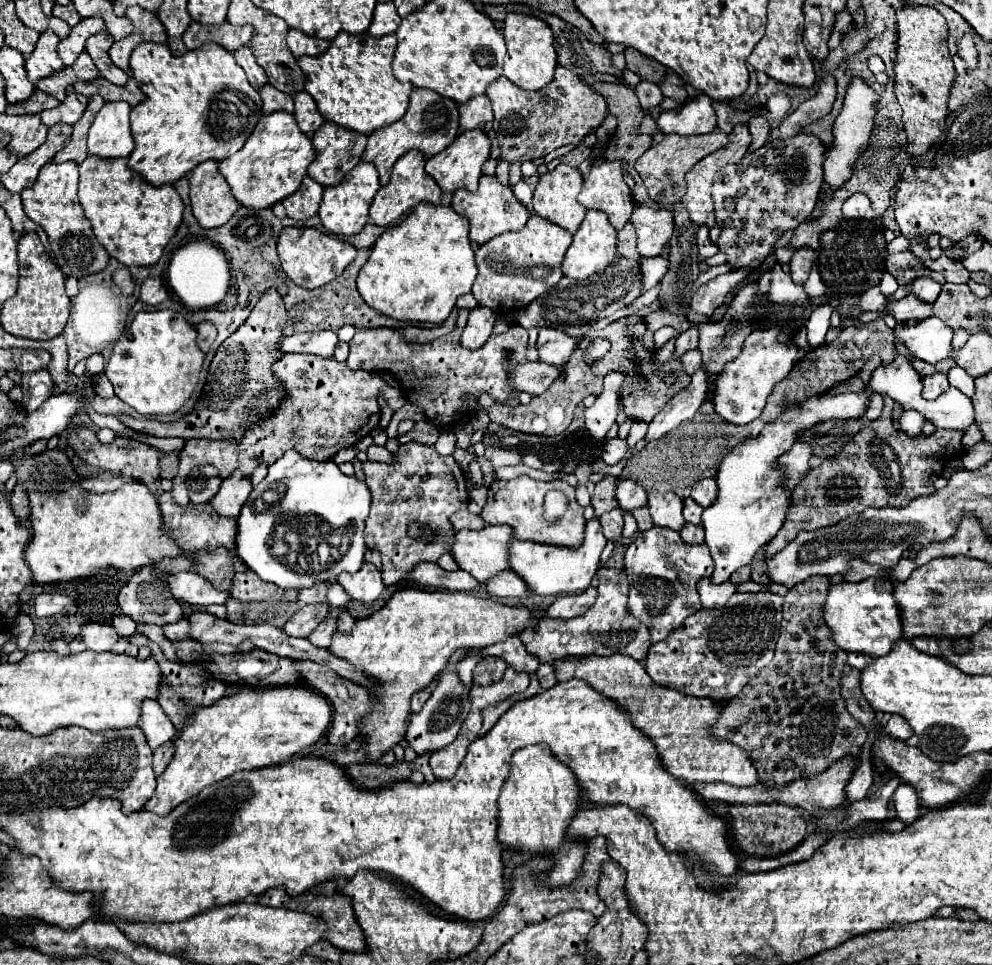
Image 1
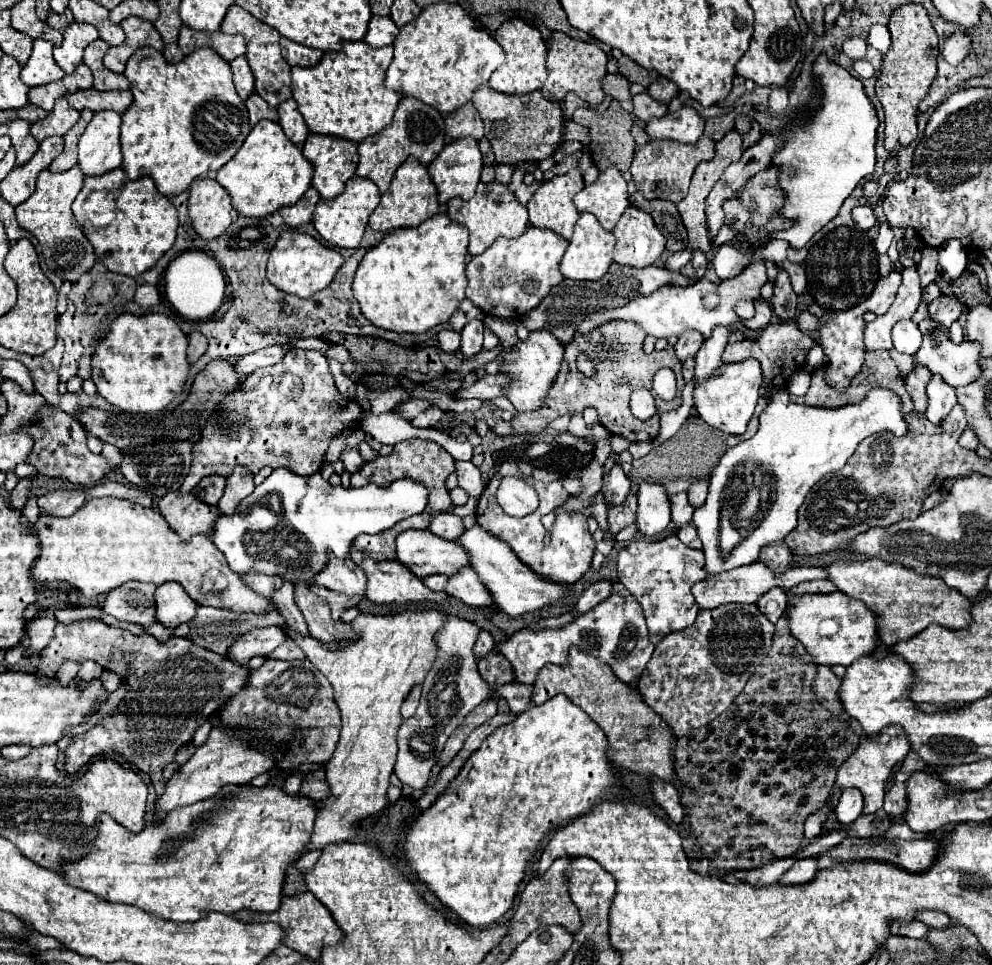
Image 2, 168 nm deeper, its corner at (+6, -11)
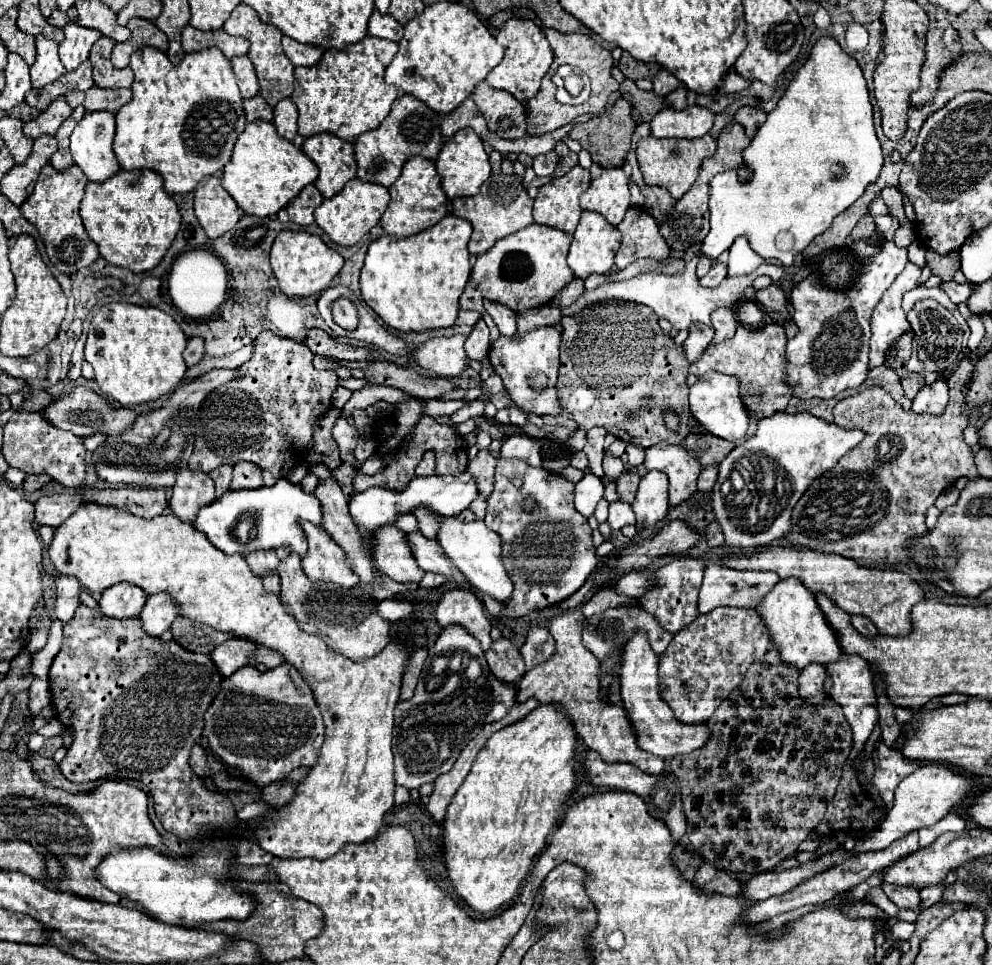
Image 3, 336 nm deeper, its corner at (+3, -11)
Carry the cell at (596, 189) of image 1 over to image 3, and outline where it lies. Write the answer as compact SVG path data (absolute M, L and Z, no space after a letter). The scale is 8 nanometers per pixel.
M604 169L602 175L592 181L588 191L582 193L580 205L586 211L596 211L604 215L608 223L618 225L630 209L626 173L622 169Z

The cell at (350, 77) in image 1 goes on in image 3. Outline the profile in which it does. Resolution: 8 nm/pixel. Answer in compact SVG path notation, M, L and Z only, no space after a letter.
M368 35L342 49L326 49L322 59L312 67L296 67L292 101L300 111L298 133L302 137L332 133L354 143L358 135L378 129L398 97L398 87L384 81L384 71L396 53L398 43Z

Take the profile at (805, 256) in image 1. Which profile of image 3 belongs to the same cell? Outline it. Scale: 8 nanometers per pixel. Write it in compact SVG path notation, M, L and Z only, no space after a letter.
M770 285L766 289L758 289L754 301L764 307L764 311L768 311L768 317L774 323L784 325L786 321L790 321L790 313L788 313L788 299L784 295L784 291L778 285Z

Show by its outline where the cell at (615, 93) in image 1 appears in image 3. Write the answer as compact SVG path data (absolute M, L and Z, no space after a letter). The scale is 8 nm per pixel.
M618 99L608 113L602 113L592 117L590 121L578 123L572 129L570 137L576 139L592 155L592 161L598 163L600 167L622 167L630 151L630 137L634 133L634 127L636 127L636 121L632 117L632 105L626 99Z

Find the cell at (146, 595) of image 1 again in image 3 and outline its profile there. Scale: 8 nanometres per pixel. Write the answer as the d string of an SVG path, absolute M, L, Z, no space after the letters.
M118 583L108 587L102 593L98 605L100 605L100 611L108 617L128 619L128 617L138 617L146 599L148 595L140 587L132 583Z

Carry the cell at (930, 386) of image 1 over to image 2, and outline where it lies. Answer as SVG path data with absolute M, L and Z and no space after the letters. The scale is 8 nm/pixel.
M915 367L907 379L905 379L905 385L907 385L907 391L913 399L913 405L915 405L915 411L919 415L923 415L923 409L927 409L927 395L925 395L925 389L927 389L927 383L931 381L931 373L927 367Z

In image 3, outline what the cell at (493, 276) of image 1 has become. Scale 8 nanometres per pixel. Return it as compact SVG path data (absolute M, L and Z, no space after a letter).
M532 223L520 233L498 239L490 251L478 255L478 261L472 269L472 279L482 297L506 305L516 313L546 305L574 279L574 273L566 263L570 243L572 237L568 233Z

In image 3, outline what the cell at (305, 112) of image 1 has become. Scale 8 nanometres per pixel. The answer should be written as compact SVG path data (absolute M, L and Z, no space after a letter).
M282 99L274 107L274 125L276 125L278 133L292 141L296 137L296 133L298 133L296 121L298 121L298 109L296 109L294 101L292 99Z

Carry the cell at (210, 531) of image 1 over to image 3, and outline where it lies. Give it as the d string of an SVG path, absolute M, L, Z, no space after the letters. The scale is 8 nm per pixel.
M188 467L176 473L176 485L170 499L170 511L174 511L176 517L192 523L200 507L212 503L214 499L214 481L208 473Z

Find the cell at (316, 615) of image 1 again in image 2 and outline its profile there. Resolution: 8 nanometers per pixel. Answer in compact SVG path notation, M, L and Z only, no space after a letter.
M265 627L265 629L253 629L235 641L235 645L229 649L229 659L239 661L241 665L247 665L247 661L255 655L267 655L271 649L277 649L277 645L283 645L287 641L287 633L283 633L281 627Z

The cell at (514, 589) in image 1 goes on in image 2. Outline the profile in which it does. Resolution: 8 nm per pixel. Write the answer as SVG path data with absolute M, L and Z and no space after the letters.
M469 567L449 577L445 591L461 599L469 607L495 607L491 593L487 593L487 587L483 585L483 581L479 581L479 575Z

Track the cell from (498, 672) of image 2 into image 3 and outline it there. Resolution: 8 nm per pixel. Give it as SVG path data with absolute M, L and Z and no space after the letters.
M504 637L492 643L492 649L486 651L486 661L490 671L500 681L506 681L506 683L518 683L520 677L526 673L520 649L512 641L506 641Z

